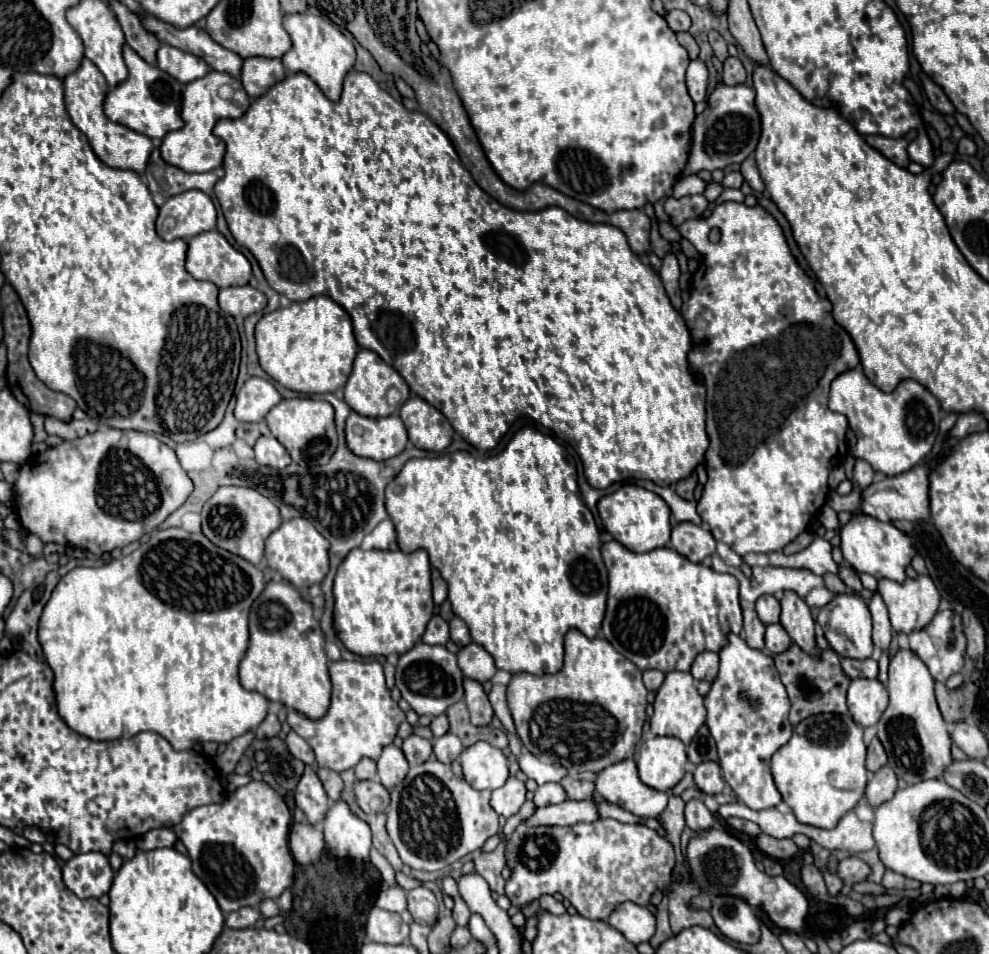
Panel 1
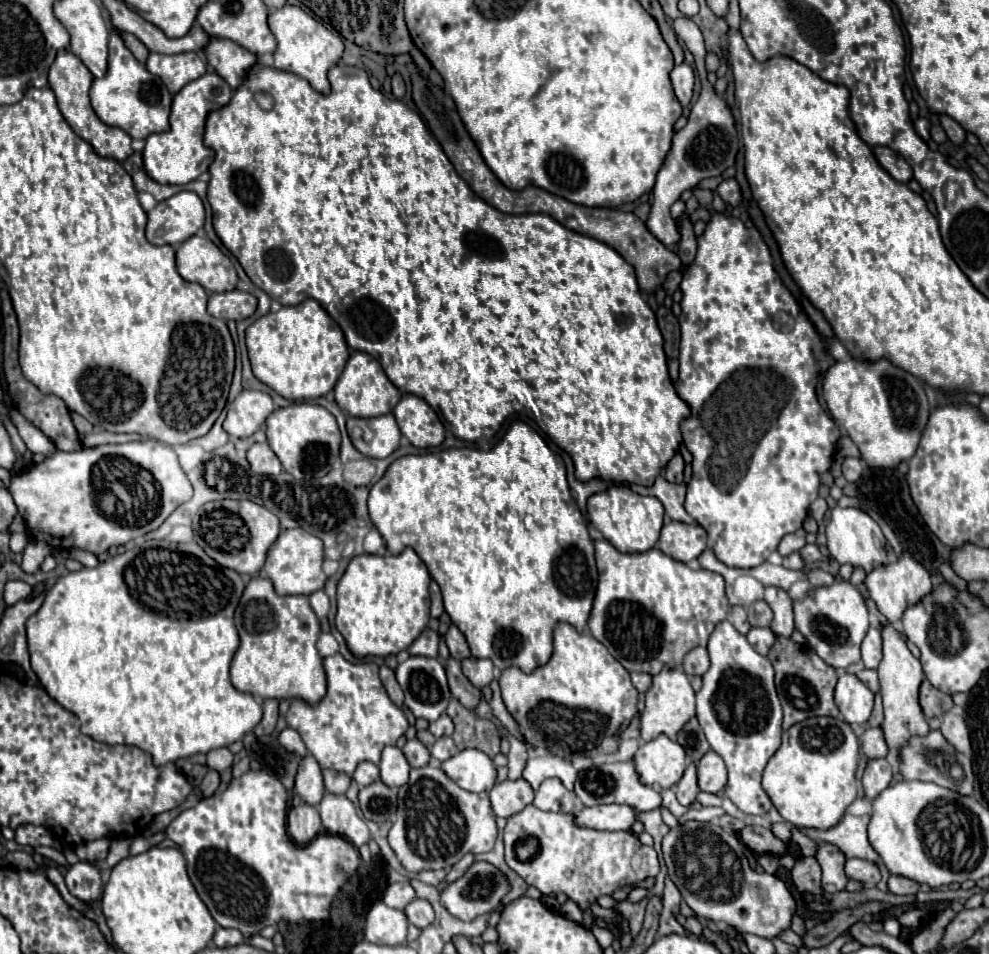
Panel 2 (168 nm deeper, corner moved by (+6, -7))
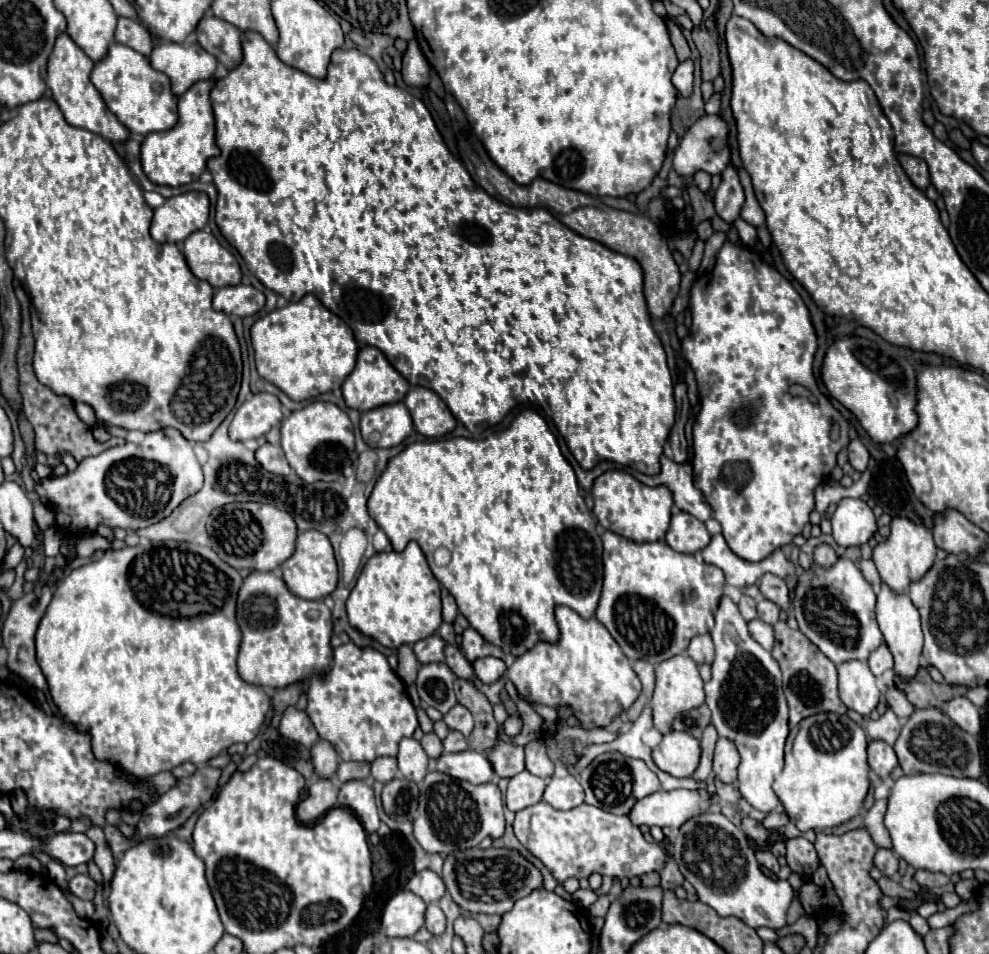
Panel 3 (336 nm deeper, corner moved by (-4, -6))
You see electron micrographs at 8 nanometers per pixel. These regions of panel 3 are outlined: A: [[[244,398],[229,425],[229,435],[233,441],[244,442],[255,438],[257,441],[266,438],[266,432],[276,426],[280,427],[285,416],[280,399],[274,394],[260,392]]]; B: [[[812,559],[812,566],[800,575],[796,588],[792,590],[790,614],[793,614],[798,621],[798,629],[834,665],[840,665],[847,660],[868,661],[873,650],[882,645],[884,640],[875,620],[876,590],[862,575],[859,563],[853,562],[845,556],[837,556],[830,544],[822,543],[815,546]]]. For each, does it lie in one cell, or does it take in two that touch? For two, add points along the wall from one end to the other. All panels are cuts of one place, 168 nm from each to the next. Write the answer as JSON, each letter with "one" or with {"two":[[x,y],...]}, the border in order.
{"A":"one","B":{"two":[[839,557],[829,566],[813,563]]}}

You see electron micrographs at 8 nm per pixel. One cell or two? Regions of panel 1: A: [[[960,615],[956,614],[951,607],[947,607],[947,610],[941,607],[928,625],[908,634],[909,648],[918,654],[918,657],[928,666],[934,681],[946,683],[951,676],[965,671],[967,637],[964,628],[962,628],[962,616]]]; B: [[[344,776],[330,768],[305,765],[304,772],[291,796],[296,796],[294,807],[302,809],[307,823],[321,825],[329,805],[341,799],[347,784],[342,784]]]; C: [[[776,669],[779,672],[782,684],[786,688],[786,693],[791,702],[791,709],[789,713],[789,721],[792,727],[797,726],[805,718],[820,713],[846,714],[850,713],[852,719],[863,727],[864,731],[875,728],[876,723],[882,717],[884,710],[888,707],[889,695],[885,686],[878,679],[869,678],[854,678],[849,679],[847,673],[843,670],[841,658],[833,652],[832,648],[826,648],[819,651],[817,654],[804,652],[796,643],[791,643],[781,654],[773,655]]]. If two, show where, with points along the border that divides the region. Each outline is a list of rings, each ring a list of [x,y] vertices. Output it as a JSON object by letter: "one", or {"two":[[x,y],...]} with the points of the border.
{"A":"one","B":{"two":[[317,767],[315,770],[317,776],[327,797],[332,801]]},"C":{"two":[[850,679],[846,691],[846,705],[849,712]]}}

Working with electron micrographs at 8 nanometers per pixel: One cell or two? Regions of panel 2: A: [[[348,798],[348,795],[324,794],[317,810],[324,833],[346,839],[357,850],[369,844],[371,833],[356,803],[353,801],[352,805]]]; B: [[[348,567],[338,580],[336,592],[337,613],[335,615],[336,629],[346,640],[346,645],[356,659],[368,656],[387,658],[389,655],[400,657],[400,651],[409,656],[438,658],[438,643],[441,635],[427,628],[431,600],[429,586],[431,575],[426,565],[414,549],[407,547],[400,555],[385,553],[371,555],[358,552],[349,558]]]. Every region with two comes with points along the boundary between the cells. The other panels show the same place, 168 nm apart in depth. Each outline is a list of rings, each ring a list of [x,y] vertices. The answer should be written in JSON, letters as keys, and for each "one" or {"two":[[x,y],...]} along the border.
{"A":"one","B":{"two":[[426,628],[407,647],[406,652]]}}

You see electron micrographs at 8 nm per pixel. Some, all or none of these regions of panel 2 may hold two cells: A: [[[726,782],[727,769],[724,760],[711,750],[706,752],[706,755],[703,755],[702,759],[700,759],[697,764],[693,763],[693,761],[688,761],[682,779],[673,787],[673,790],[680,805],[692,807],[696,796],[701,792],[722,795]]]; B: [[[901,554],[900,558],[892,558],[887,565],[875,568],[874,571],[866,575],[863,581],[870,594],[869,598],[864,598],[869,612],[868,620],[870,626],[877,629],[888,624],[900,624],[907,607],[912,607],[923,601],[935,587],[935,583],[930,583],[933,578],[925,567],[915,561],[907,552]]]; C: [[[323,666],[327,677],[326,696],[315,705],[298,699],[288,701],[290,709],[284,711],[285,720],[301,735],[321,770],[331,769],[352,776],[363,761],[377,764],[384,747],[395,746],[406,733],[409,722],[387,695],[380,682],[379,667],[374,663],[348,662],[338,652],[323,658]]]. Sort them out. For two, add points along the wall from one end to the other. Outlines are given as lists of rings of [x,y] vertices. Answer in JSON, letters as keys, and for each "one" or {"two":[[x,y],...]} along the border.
{"A":{"two":[[697,764],[696,781],[701,791]]},"B":{"two":[[869,596],[877,610],[889,623]]},"C":"one"}

